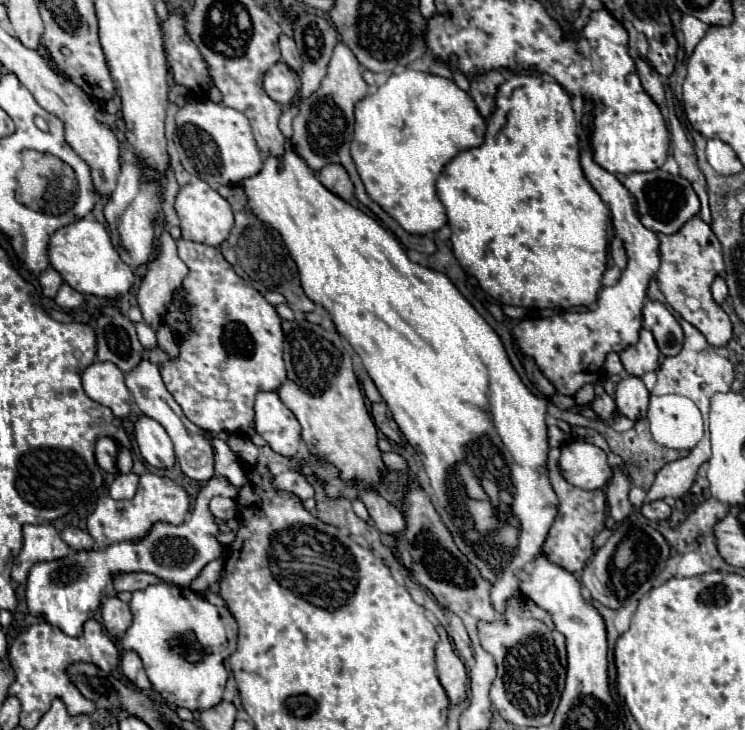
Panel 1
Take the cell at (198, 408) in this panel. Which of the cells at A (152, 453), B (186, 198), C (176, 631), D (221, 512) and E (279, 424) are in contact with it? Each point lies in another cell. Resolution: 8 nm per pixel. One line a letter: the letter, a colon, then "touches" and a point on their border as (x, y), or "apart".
A: apart
B: touches (199, 242)
C: apart
D: apart
E: touches (254, 403)

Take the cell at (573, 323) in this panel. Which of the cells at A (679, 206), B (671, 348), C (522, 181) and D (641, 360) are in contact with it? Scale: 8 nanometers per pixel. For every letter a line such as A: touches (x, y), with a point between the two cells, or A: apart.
A: touches (636, 208)
B: touches (642, 312)
C: touches (594, 189)
D: touches (632, 344)

